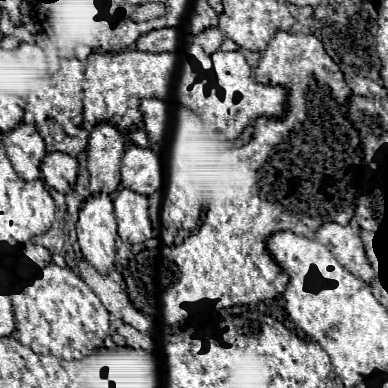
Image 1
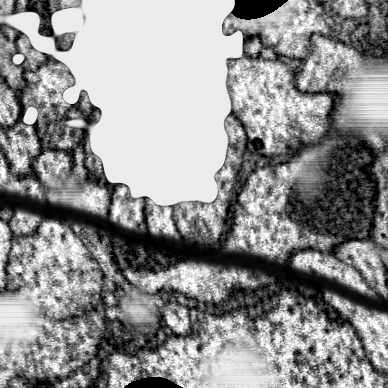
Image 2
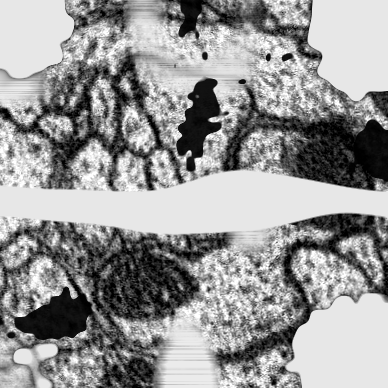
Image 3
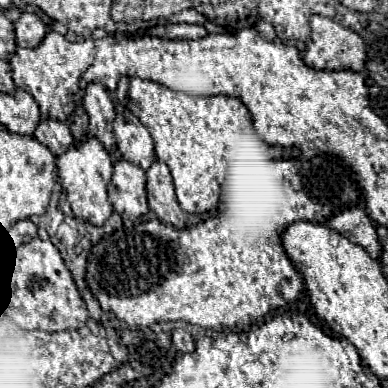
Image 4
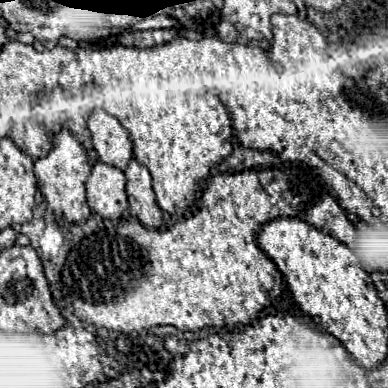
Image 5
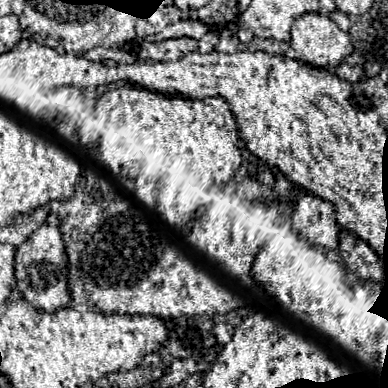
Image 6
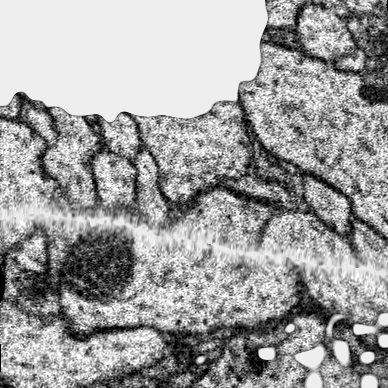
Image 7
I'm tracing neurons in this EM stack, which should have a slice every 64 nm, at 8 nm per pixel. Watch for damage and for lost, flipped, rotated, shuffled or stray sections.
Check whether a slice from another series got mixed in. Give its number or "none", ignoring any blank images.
none

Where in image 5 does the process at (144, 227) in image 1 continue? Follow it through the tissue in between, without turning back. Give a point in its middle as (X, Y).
(106, 187)

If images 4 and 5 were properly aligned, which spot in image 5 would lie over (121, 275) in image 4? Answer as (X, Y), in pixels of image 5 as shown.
(105, 280)

